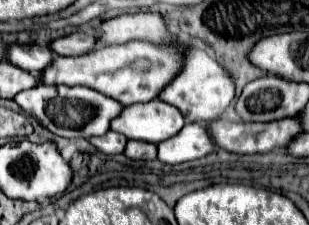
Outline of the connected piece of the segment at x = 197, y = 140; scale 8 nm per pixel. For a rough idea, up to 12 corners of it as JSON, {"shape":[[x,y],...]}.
{"shape":[[186,123],[158,145],[176,165],[206,157],[216,143],[208,127]]}

